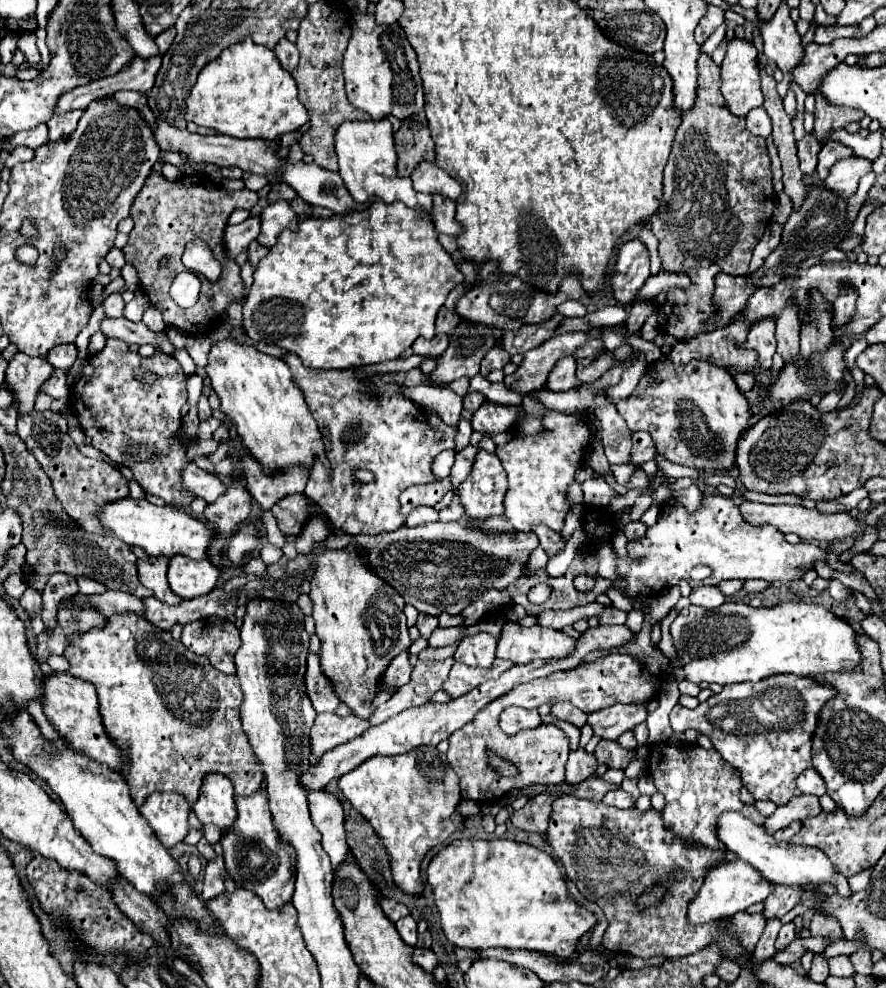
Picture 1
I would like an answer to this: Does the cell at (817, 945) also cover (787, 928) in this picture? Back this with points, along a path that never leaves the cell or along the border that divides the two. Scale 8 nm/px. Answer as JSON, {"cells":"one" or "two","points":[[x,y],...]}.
{"cells":"two","points":[[777,950],[784,950],[792,941],[794,941],[795,938]]}

